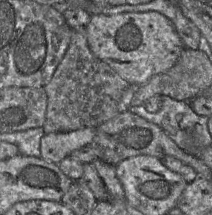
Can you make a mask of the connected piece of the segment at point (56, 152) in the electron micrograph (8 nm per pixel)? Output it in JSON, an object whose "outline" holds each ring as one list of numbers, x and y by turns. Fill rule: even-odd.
{"outline":[[94,127,44,134,40,143,40,157,58,164,73,151,89,145,95,134,96,128]]}

